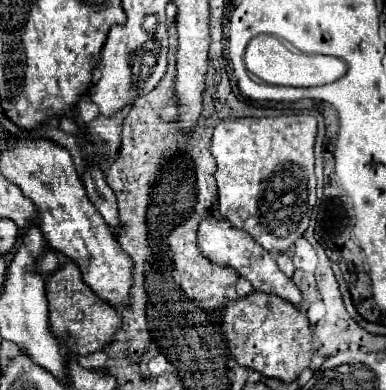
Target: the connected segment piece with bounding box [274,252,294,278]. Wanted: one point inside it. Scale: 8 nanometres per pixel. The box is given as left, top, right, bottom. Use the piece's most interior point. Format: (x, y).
(285, 262)

